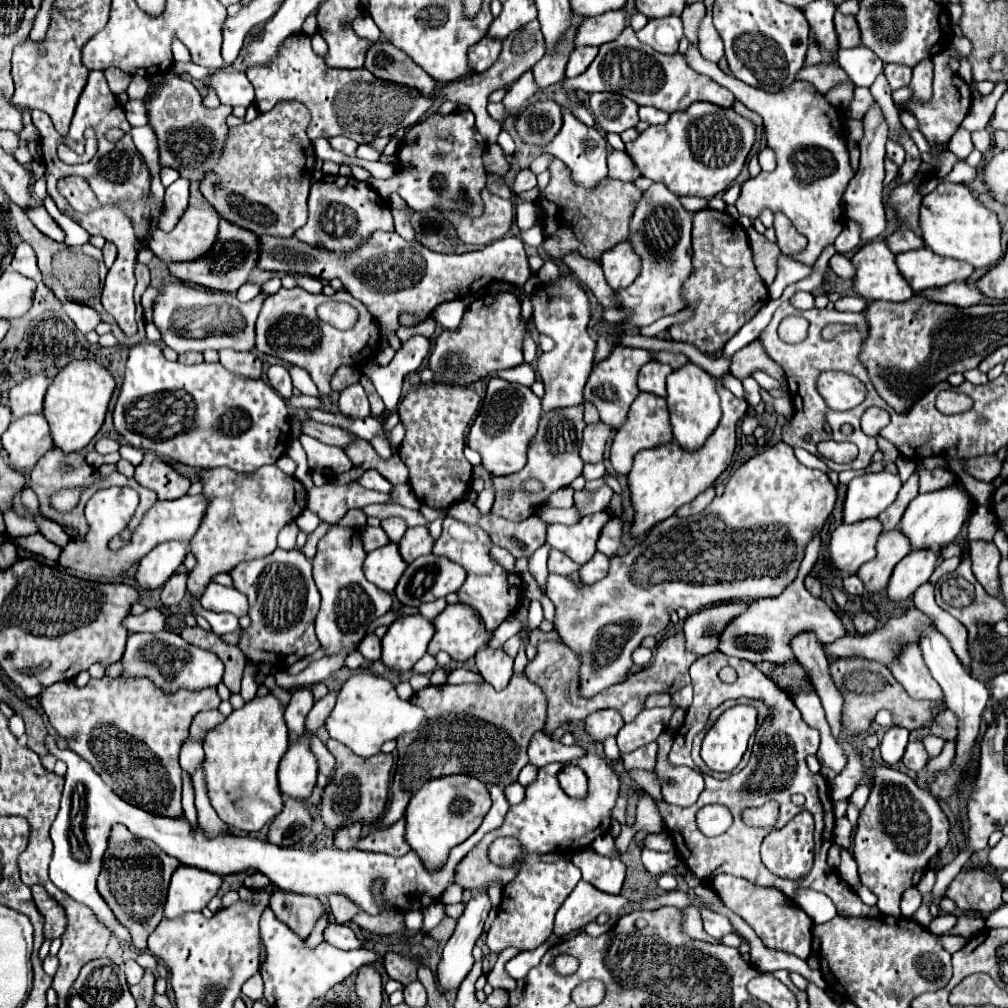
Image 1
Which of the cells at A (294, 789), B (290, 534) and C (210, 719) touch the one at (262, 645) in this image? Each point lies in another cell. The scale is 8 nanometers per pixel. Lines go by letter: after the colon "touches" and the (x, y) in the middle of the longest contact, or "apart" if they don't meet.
A: apart
B: touches (285, 549)
C: apart

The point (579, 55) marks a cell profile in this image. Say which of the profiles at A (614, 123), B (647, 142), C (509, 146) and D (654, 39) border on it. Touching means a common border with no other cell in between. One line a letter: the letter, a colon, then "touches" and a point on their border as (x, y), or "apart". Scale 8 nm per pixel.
A: apart
B: apart
C: apart
D: apart

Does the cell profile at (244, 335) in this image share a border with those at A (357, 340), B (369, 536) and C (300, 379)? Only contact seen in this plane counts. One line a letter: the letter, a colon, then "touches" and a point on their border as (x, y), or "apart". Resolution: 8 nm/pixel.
A: touches (255, 323)
B: apart
C: apart

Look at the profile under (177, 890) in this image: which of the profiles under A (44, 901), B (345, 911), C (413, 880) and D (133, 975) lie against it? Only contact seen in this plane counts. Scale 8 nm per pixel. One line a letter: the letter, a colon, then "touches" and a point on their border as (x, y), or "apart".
A: apart
B: apart
C: touches (202, 869)
D: apart

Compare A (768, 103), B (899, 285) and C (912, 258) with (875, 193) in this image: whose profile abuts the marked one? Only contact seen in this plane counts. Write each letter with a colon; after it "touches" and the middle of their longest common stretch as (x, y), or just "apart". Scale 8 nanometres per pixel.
A: touches (842, 196)
B: touches (873, 239)
C: apart

